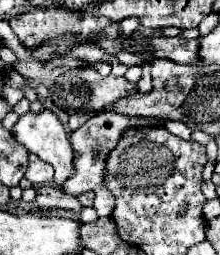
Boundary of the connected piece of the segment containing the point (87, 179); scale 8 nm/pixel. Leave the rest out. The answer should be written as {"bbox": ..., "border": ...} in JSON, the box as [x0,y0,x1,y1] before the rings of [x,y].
{"bbox":[61,111,143,215],"border":[[[105,111],[105,113],[93,115],[87,123],[83,123],[83,127],[71,133],[71,147],[73,147],[73,153],[77,153],[77,157],[73,159],[75,173],[61,185],[61,191],[73,197],[79,197],[85,191],[93,191],[97,195],[95,209],[99,211],[99,215],[111,215],[113,195],[103,187],[103,161],[107,159],[107,153],[111,151],[111,147],[115,147],[115,139],[119,139],[119,131],[123,131],[125,127],[138,126],[142,119],[143,117],[127,117],[115,111]]]}

